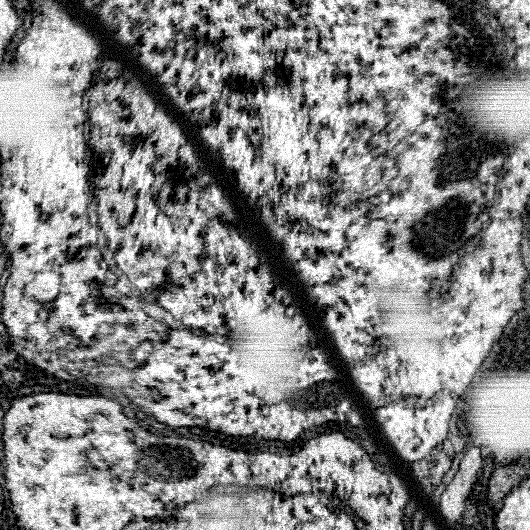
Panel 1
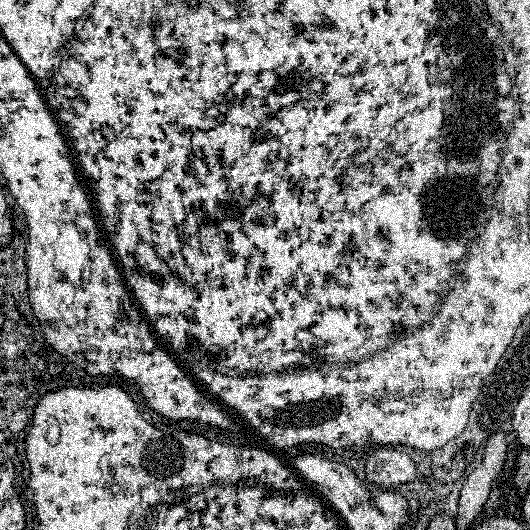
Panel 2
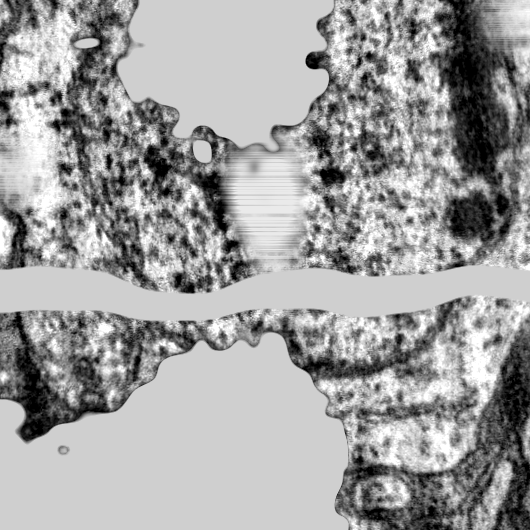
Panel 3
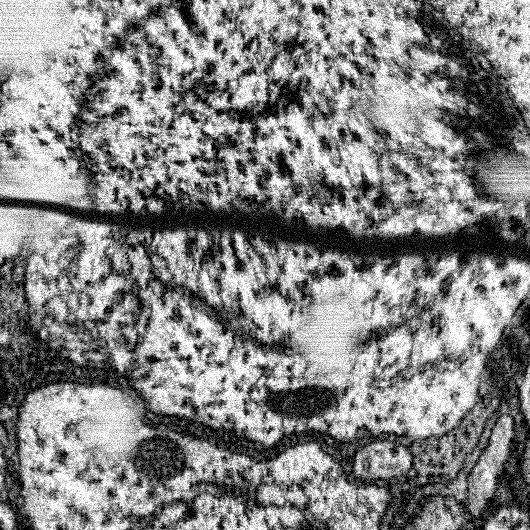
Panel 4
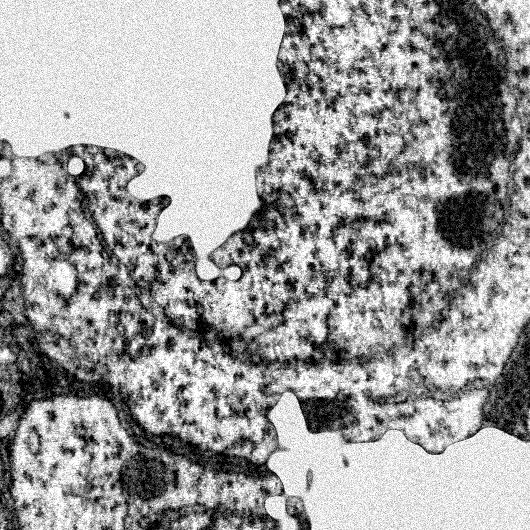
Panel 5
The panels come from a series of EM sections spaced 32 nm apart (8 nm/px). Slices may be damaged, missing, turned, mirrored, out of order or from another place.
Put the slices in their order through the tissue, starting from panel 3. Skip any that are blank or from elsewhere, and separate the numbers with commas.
3, 4, 1, 5, 2

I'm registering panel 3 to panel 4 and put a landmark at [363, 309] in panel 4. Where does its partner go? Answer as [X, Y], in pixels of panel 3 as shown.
[346, 344]

